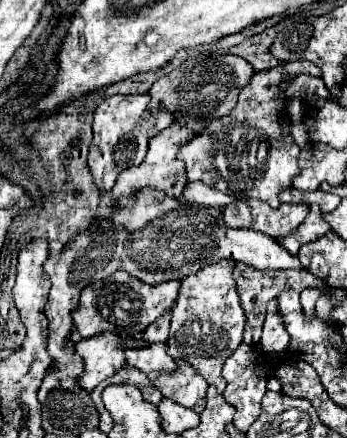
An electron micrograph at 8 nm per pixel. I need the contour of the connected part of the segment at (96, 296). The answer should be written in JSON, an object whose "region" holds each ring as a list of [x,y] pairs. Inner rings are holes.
{"region":[[[116,271],[110,275],[102,287],[86,287],[82,289],[80,307],[74,311],[74,327],[80,337],[96,337],[100,333],[112,331],[120,337],[134,337],[142,333],[150,323],[158,317],[166,315],[174,305],[180,289],[180,281],[166,281],[158,285],[146,285],[126,271]]]}

